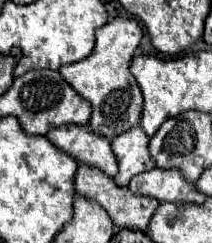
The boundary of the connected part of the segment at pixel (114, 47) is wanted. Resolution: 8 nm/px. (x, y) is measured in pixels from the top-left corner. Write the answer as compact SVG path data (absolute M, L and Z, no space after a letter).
M113 18L105 26L97 30L97 44L85 60L77 64L61 66L61 76L83 96L91 102L93 114L91 114L91 130L95 134L115 138L121 132L133 128L139 124L141 110L143 110L143 96L141 88L135 80L135 76L129 72L131 58L135 54L135 48L139 46L143 38L143 28L133 18Z

